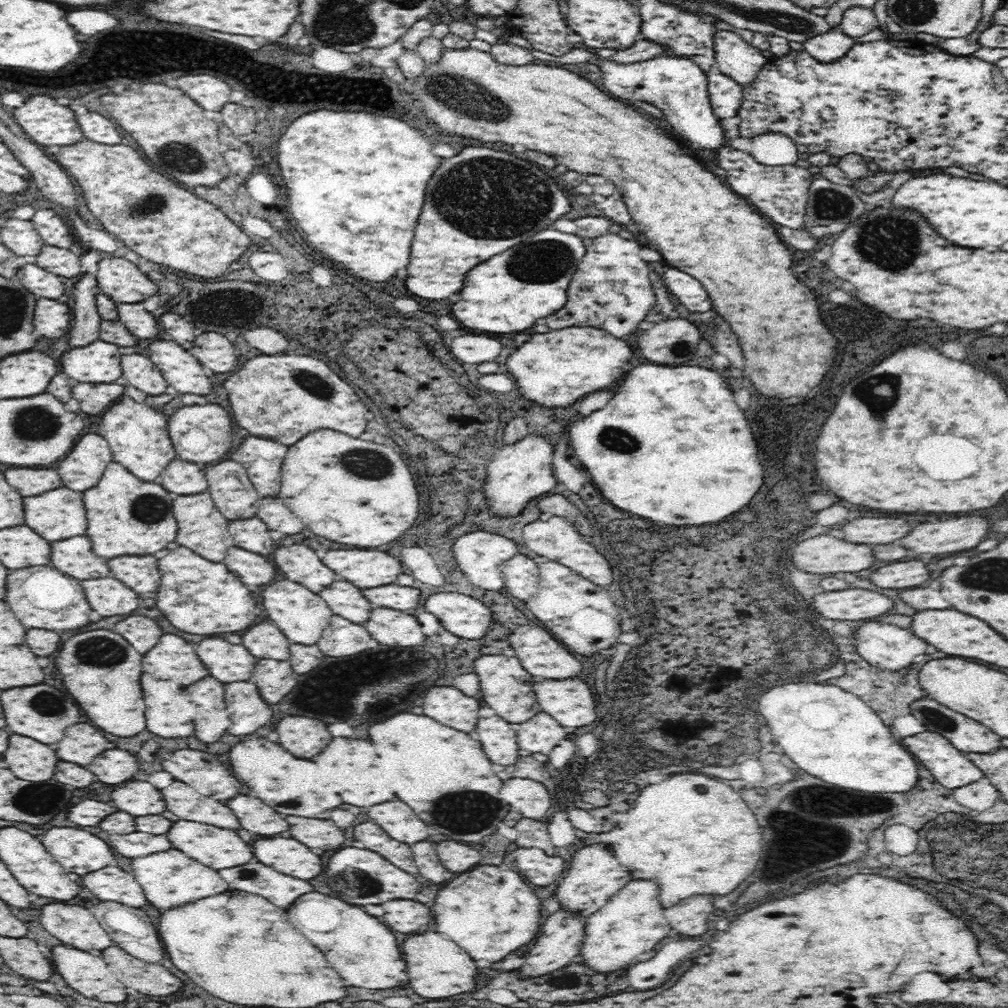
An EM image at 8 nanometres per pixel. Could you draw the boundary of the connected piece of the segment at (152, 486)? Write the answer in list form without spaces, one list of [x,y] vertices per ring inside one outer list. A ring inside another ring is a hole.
[[[110,462],[102,480],[84,492],[88,512],[88,532],[92,550],[106,560],[116,556],[144,556],[176,546],[178,522],[174,518],[174,500],[178,496],[156,482],[144,482],[132,476],[122,464]]]

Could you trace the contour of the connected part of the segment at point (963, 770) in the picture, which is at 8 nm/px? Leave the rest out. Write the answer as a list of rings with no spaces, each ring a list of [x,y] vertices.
[[[920,732],[902,738],[900,744],[918,760],[918,764],[930,770],[930,774],[944,788],[962,788],[984,778],[984,772],[964,756],[950,740],[938,732]]]

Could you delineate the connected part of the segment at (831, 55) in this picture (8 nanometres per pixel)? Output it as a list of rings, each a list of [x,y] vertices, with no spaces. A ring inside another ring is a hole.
[[[832,30],[828,34],[820,34],[820,36],[806,40],[804,48],[812,58],[816,58],[824,64],[830,64],[830,62],[836,62],[838,58],[846,56],[846,52],[854,46],[854,40],[856,38],[844,34],[842,30]]]

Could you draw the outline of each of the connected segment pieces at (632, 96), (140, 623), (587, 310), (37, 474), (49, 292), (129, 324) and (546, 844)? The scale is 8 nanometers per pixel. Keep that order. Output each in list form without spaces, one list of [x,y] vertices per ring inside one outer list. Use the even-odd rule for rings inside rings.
[[[530,48],[532,58],[544,60],[544,62],[560,62],[560,64],[596,64],[602,70],[602,86],[612,94],[612,98],[618,98],[622,102],[632,102],[632,104],[642,104],[662,118],[672,126],[672,132],[676,136],[682,136],[688,140],[690,146],[706,148],[706,150],[718,150],[724,144],[724,130],[720,126],[718,116],[714,114],[712,102],[710,102],[710,80],[706,72],[702,72],[700,64],[686,56],[670,56],[670,54],[660,54],[656,58],[644,60],[644,62],[634,62],[634,64],[616,64],[612,60],[604,60],[598,54],[590,54],[586,50],[570,50],[564,56],[552,56],[540,50]]]
[[[130,616],[114,626],[114,632],[124,636],[140,654],[146,654],[158,644],[158,638],[162,636],[162,630],[158,624],[144,616]]]
[[[606,234],[600,238],[594,238],[590,246],[586,246],[586,256],[578,264],[576,274],[572,276],[572,282],[568,286],[568,302],[560,312],[554,312],[544,322],[552,330],[568,328],[568,326],[580,326],[580,328],[598,328],[612,336],[628,336],[638,330],[638,324],[644,322],[644,318],[650,314],[650,310],[656,306],[656,292],[650,280],[650,264],[640,258],[642,240],[638,238],[620,238],[618,234]]]
[[[10,468],[4,472],[8,484],[16,488],[22,496],[40,496],[52,488],[60,488],[62,480],[56,470],[44,468]]]
[[[28,264],[16,272],[20,278],[22,286],[28,288],[34,296],[38,298],[48,298],[48,300],[64,300],[64,284],[60,276],[36,266]]]
[[[138,302],[138,304],[118,304],[116,308],[118,308],[118,320],[124,324],[124,328],[136,340],[158,338],[160,322],[156,322],[152,312],[144,310],[142,302]]]
[[[522,818],[516,824],[516,830],[518,830],[518,838],[516,838],[514,848],[542,848],[548,856],[558,854],[558,848],[550,840],[550,832],[548,832],[546,822]]]

